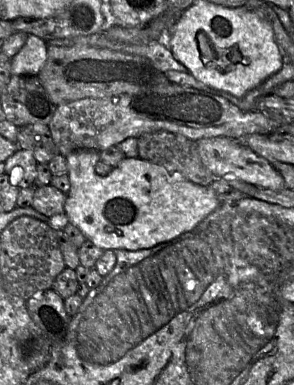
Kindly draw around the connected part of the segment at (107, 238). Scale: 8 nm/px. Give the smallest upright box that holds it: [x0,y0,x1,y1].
[64,150,221,250]

